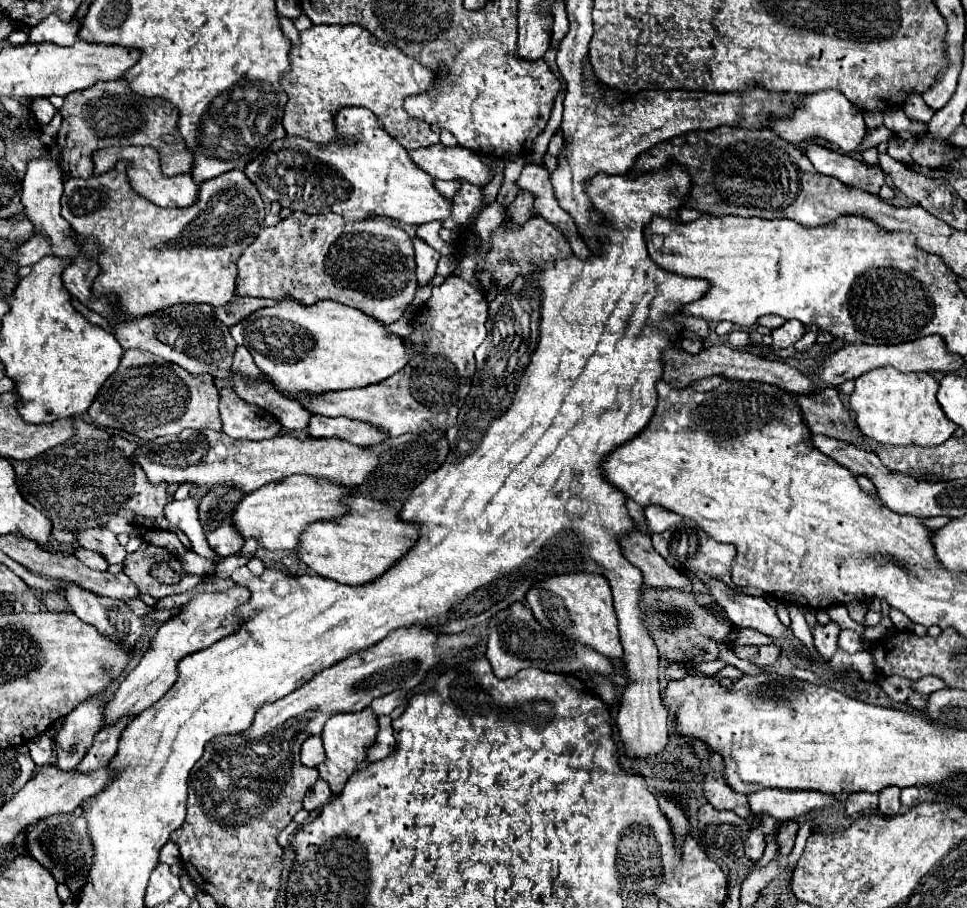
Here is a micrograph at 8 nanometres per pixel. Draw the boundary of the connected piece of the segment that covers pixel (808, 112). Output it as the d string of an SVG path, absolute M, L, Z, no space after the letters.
M825 89L825 91L819 91L819 93L805 95L805 99L795 103L795 111L791 111L791 115L787 115L787 119L791 123L779 123L775 119L775 121L769 123L767 129L777 133L781 139L785 139L791 145L797 145L797 143L807 141L807 139L821 137L829 143L835 143L845 153L851 153L859 147L859 143L863 141L865 129L867 129L865 121L863 121L863 113L859 113L857 107L841 91L835 91L835 89Z

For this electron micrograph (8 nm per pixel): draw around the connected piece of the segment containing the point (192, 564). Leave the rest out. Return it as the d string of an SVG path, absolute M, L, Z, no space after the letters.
M187 551L185 557L183 557L183 569L187 573L195 573L195 575L201 575L201 577L207 577L207 575L213 575L215 573L215 563L193 553L193 551Z

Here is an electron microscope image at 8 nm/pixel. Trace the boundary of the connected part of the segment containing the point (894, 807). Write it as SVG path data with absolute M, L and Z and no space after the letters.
M887 787L883 791L879 791L879 813L885 817L893 817L901 811L901 803L899 803L899 787Z

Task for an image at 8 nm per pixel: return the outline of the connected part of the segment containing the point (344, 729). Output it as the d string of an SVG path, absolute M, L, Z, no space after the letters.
M365 707L359 713L339 713L339 715L333 715L323 725L321 739L323 739L327 757L325 757L325 761L317 769L319 769L319 777L331 785L331 791L335 795L341 793L341 789L345 787L347 779L357 769L357 765L365 761L367 747L375 741L377 731L379 731L379 725L377 725L377 717L375 717L371 707Z

